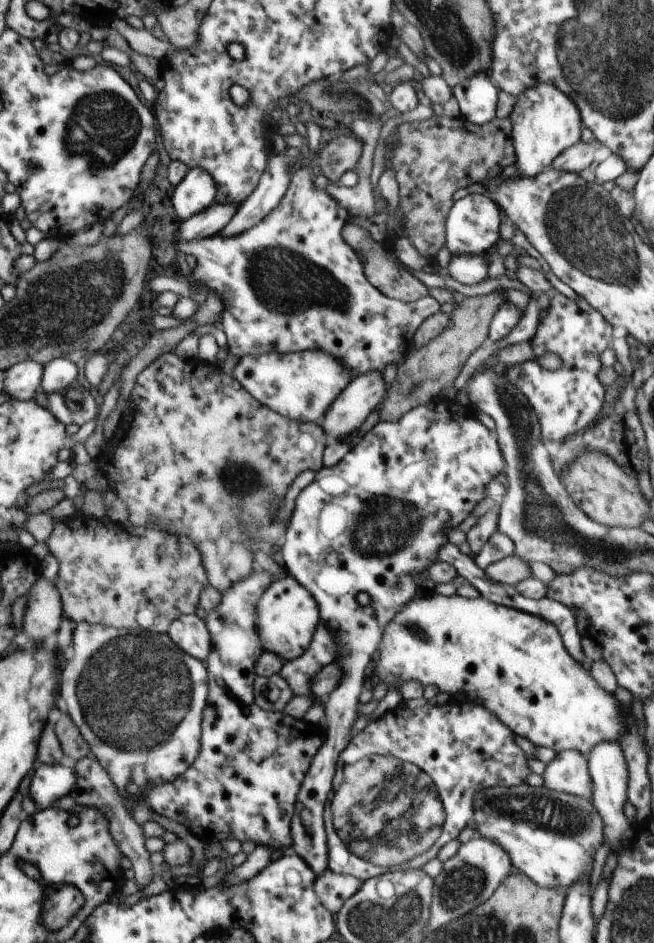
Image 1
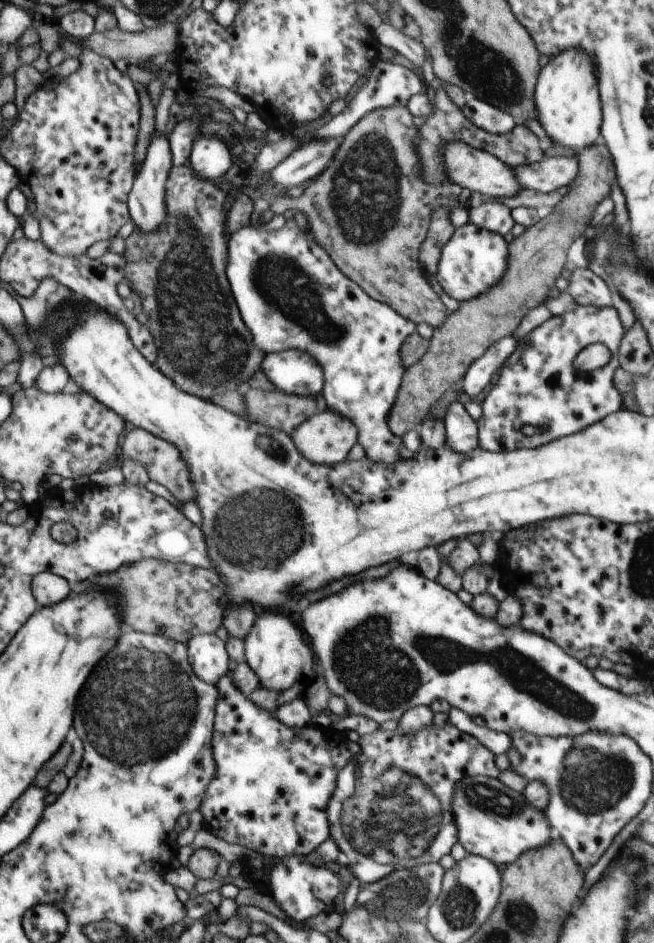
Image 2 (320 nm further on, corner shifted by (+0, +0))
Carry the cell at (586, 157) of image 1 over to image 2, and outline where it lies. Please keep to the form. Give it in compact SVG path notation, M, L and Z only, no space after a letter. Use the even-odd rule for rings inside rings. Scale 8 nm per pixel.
M544 157L538 162L513 168L522 189L549 193L568 186L578 174L577 157Z

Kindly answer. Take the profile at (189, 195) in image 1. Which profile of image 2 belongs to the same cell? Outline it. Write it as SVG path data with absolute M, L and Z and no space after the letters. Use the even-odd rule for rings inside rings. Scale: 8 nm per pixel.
M202 133L194 140L188 164L201 179L223 178L231 166L231 152L226 142L216 135Z

